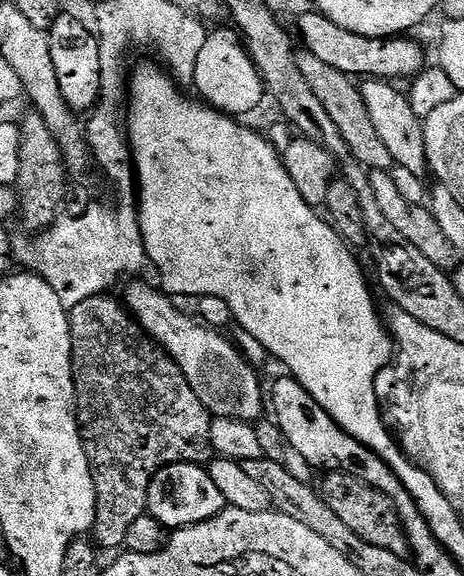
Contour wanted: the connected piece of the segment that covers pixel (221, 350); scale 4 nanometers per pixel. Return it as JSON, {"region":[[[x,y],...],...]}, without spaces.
{"region":[[[135,280],[128,285],[132,286],[128,288],[125,297],[125,305],[131,317],[185,372],[185,378],[208,412],[217,418],[232,418],[252,424],[260,421],[264,417],[265,386],[259,383],[260,371],[247,361],[243,351],[228,335],[227,338],[223,335],[226,333],[204,326],[202,321],[182,314],[162,289],[154,290],[139,281],[143,280]]]}

